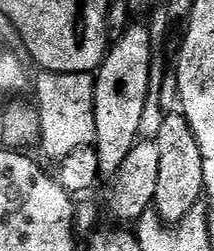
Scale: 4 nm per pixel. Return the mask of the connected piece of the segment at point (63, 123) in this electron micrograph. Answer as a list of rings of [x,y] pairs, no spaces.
[[[84,72],[39,73],[36,80],[36,106],[40,118],[40,147],[53,160],[59,162],[78,148],[91,146],[96,140],[94,122],[95,77]]]

